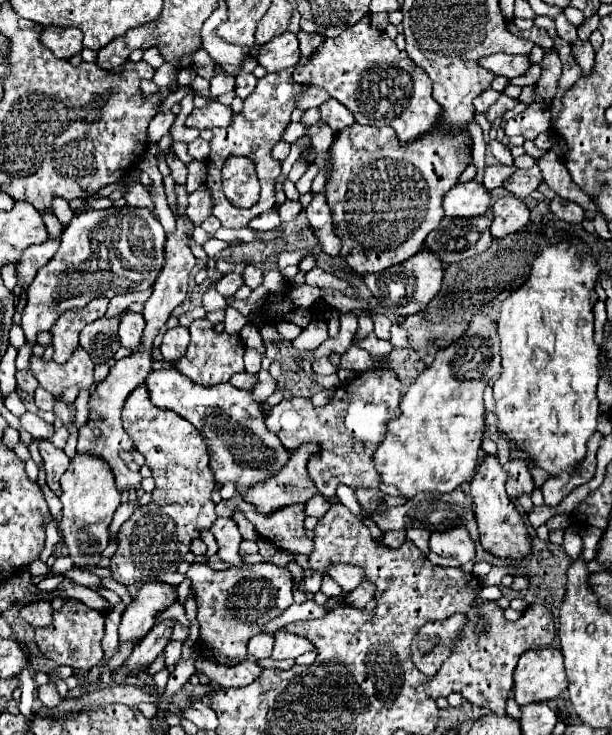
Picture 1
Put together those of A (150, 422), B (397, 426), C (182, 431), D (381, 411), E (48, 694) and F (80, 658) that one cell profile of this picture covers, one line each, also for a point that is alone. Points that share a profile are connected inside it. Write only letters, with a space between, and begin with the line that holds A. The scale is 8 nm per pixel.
A C
B
D
E
F

